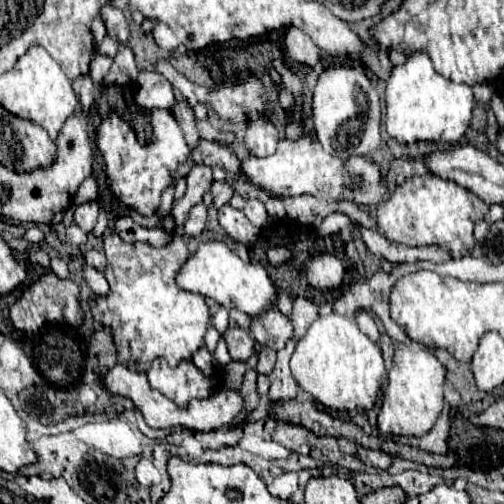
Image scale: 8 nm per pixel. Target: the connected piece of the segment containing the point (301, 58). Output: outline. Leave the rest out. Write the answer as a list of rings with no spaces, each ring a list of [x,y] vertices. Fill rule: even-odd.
[[[294,26],[288,28],[286,38],[284,38],[284,46],[286,46],[288,56],[300,64],[314,66],[320,58],[320,48],[312,42],[312,38]]]

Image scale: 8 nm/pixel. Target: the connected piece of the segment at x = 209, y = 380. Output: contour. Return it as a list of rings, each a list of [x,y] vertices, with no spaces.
[[[154,360],[148,370],[148,380],[152,388],[160,390],[166,398],[174,400],[180,408],[186,408],[190,400],[214,394],[214,376],[204,376],[192,360],[182,360],[174,370],[162,360]]]

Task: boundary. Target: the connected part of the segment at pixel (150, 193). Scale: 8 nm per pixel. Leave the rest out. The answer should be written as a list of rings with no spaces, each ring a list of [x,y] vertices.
[[[152,110],[150,124],[154,138],[148,146],[141,145],[131,126],[114,112],[98,128],[98,148],[104,156],[110,188],[120,202],[134,208],[142,216],[152,216],[158,210],[160,194],[172,182],[172,172],[190,156],[190,148],[186,146],[182,130],[170,110]]]

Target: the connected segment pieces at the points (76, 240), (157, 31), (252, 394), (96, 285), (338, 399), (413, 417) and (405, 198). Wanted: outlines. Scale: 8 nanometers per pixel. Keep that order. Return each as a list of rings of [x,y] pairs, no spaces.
[[[72,224],[72,226],[68,228],[66,240],[68,240],[70,244],[74,244],[74,246],[80,246],[80,244],[84,244],[84,242],[86,242],[86,232],[82,232],[76,224]]]
[[[154,22],[152,38],[154,38],[154,42],[156,42],[160,48],[164,48],[164,50],[176,50],[178,44],[180,44],[178,38],[174,36],[174,32],[172,32],[166,24],[162,24],[162,22]]]
[[[250,368],[250,370],[246,372],[244,384],[242,384],[242,388],[240,388],[240,394],[242,394],[242,398],[244,398],[244,408],[246,408],[248,414],[258,406],[258,400],[260,400],[258,392],[256,392],[256,376],[258,376],[256,370]]]
[[[82,266],[82,276],[84,276],[84,282],[90,286],[90,290],[98,296],[104,296],[108,292],[108,282],[104,278],[102,272],[98,272],[96,268],[90,268],[90,266]]]
[[[325,302],[319,305],[318,320],[314,320],[314,324],[296,344],[290,370],[298,386],[324,408],[338,412],[370,410],[380,400],[378,392],[386,380],[382,350],[356,326],[355,315],[350,318],[344,313],[338,314],[333,304]]]
[[[400,348],[394,352],[392,370],[388,374],[388,388],[384,404],[378,412],[378,430],[382,436],[424,436],[434,426],[442,412],[446,378],[444,366],[424,348]]]
[[[416,176],[406,180],[402,186],[396,186],[386,202],[378,206],[376,222],[378,232],[396,244],[406,246],[442,246],[452,252],[454,258],[460,258],[474,248],[472,230],[480,218],[488,212],[488,206],[466,188],[446,182],[438,176]]]

